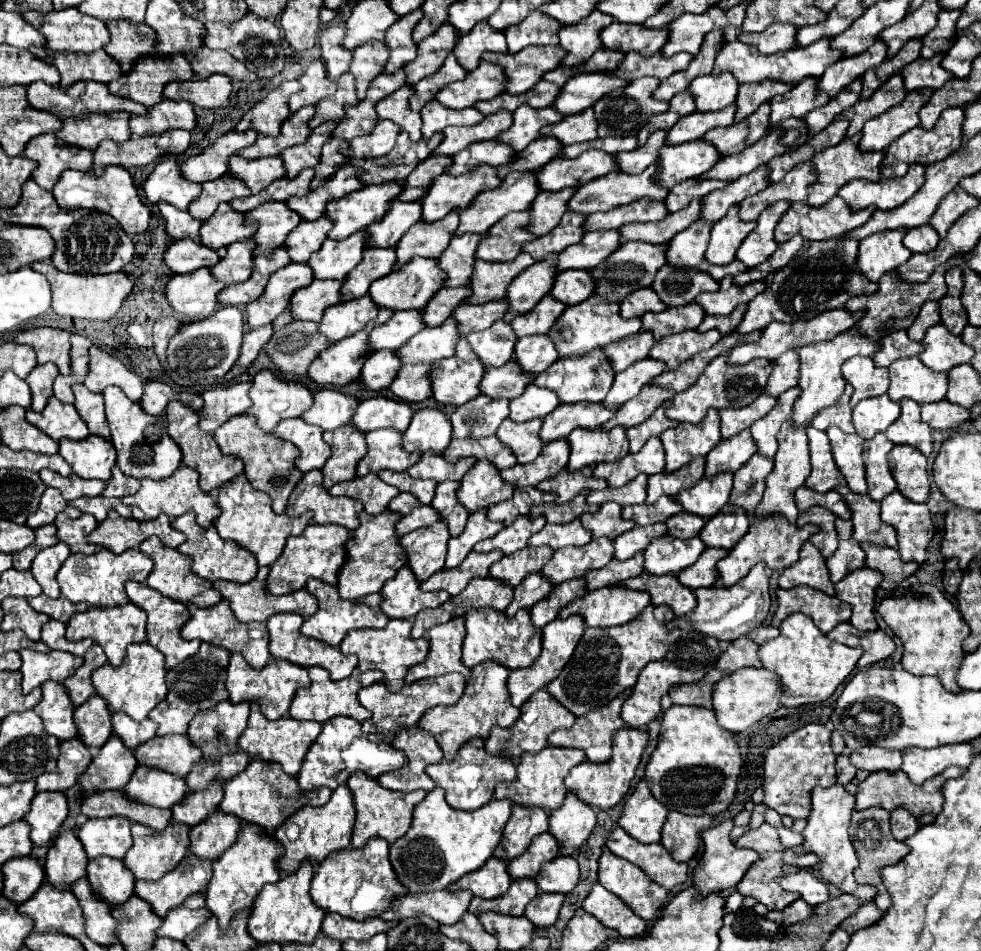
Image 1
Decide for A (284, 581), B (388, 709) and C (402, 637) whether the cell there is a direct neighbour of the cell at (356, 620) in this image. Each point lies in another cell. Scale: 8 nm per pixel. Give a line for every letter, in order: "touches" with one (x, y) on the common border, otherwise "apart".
A: touches (320, 580)
B: apart
C: touches (363, 628)

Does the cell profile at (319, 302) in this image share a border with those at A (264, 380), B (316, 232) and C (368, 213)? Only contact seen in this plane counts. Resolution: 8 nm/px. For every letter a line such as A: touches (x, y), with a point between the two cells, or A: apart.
A: apart
B: apart
C: apart

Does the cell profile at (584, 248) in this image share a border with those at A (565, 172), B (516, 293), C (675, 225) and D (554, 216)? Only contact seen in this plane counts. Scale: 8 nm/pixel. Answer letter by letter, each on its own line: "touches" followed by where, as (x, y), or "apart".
A: apart
B: touches (556, 263)
C: touches (619, 237)
D: apart

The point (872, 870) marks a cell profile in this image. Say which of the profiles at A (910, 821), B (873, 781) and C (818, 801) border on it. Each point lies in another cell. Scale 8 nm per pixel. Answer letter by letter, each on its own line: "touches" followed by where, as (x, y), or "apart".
A: touches (891, 830)
B: touches (874, 806)
C: touches (858, 860)

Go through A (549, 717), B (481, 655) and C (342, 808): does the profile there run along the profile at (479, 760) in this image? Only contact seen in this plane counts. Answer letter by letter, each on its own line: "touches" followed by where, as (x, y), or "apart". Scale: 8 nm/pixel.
A: touches (498, 755)
B: apart
C: apart

